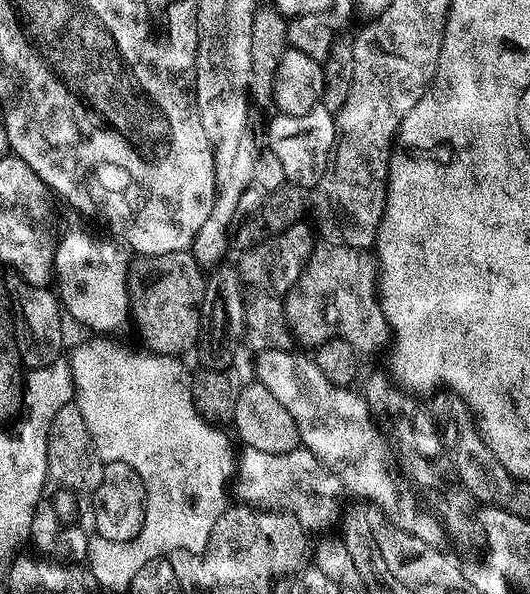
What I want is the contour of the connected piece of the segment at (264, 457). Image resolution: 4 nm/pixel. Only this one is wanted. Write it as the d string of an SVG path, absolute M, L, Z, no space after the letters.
M299 446L284 454L264 454L264 450L248 447L241 451L236 480L238 476L243 505L268 512L285 512L295 516L307 530L326 528L333 522L338 510L338 492L343 491L343 486L306 448Z

